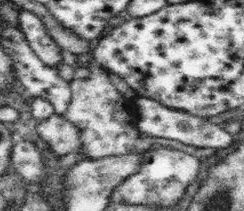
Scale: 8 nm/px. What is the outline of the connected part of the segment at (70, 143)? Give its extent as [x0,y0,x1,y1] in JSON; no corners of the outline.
[37,112,81,155]

